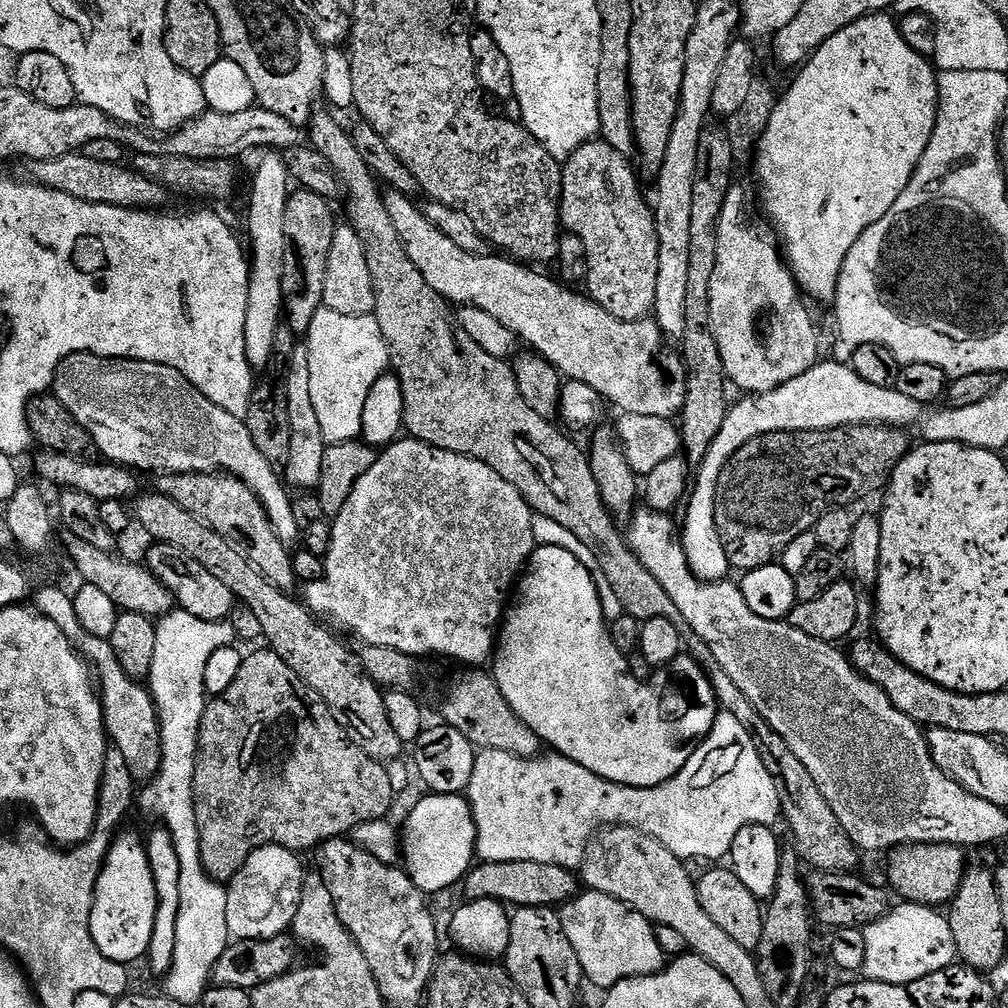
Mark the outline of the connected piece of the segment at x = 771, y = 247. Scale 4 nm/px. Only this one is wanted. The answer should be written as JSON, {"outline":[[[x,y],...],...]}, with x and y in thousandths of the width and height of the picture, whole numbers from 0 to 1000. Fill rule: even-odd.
{"outline":[[[727,185],[720,192],[716,212],[712,216],[712,260],[704,276],[704,319],[706,330],[712,339],[712,351],[716,351],[719,374],[731,381],[738,391],[753,391],[775,385],[784,375],[800,371],[812,360],[810,353],[813,341],[810,338],[810,325],[802,311],[799,295],[796,293],[786,267],[776,257],[772,235],[761,221],[753,222],[746,215],[748,194],[738,187]]]}

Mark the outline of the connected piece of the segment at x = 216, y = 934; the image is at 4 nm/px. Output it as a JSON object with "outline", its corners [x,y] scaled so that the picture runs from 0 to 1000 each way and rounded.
{"outline":[[[172,605],[154,616],[153,657],[145,679],[159,708],[159,767],[147,782],[138,787],[137,798],[152,802],[160,810],[162,820],[173,831],[180,871],[176,926],[172,954],[162,969],[162,987],[185,998],[197,997],[200,986],[208,979],[210,962],[227,938],[224,919],[225,880],[209,873],[200,859],[196,815],[192,804],[192,760],[196,748],[196,728],[204,701],[202,666],[212,645],[229,643],[235,638],[234,626],[221,615],[201,615],[182,605]]]}

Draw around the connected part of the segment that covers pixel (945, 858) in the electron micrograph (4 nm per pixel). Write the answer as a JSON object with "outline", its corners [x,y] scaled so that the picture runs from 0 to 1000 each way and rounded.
{"outline":[[[899,837],[886,841],[880,850],[881,873],[886,881],[884,884],[889,884],[894,889],[892,892],[897,895],[924,899],[939,898],[947,893],[948,884],[952,882],[956,871],[956,849],[957,842],[946,837]]]}

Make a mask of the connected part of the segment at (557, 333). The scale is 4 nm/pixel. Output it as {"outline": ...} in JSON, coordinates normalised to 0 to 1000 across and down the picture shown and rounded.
{"outline":[[[385,188],[381,190],[381,203],[387,208],[387,216],[391,216],[391,228],[395,228],[395,236],[399,244],[403,244],[403,252],[407,252],[407,260],[415,264],[415,272],[423,276],[423,284],[431,288],[445,303],[463,304],[482,308],[482,312],[494,315],[498,323],[502,323],[512,333],[513,338],[520,337],[527,348],[542,355],[556,369],[557,374],[581,379],[581,383],[589,383],[593,391],[604,402],[607,401],[621,413],[637,411],[662,417],[670,414],[679,406],[681,399],[681,371],[679,358],[674,348],[666,349],[659,345],[661,334],[659,328],[651,322],[650,316],[618,317],[609,315],[597,308],[582,293],[574,294],[571,288],[561,284],[555,277],[547,278],[539,274],[539,269],[528,264],[521,264],[507,256],[496,252],[473,252],[458,248],[438,232],[421,215],[416,205],[409,203],[410,199],[400,190]]]}

